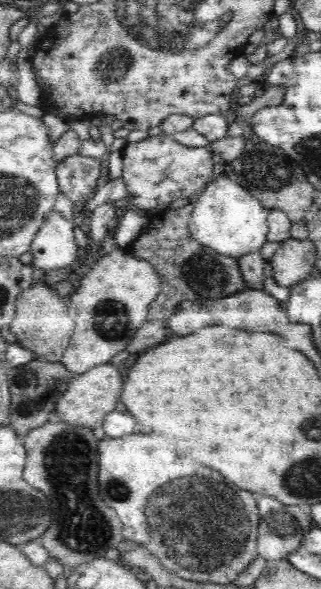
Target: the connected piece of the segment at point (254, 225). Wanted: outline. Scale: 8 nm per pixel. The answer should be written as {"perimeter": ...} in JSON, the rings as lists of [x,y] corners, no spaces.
{"perimeter":[[[227,176],[213,179],[193,206],[188,224],[191,237],[205,247],[214,248],[219,254],[237,258],[260,250],[268,242],[268,210],[245,188]]]}

